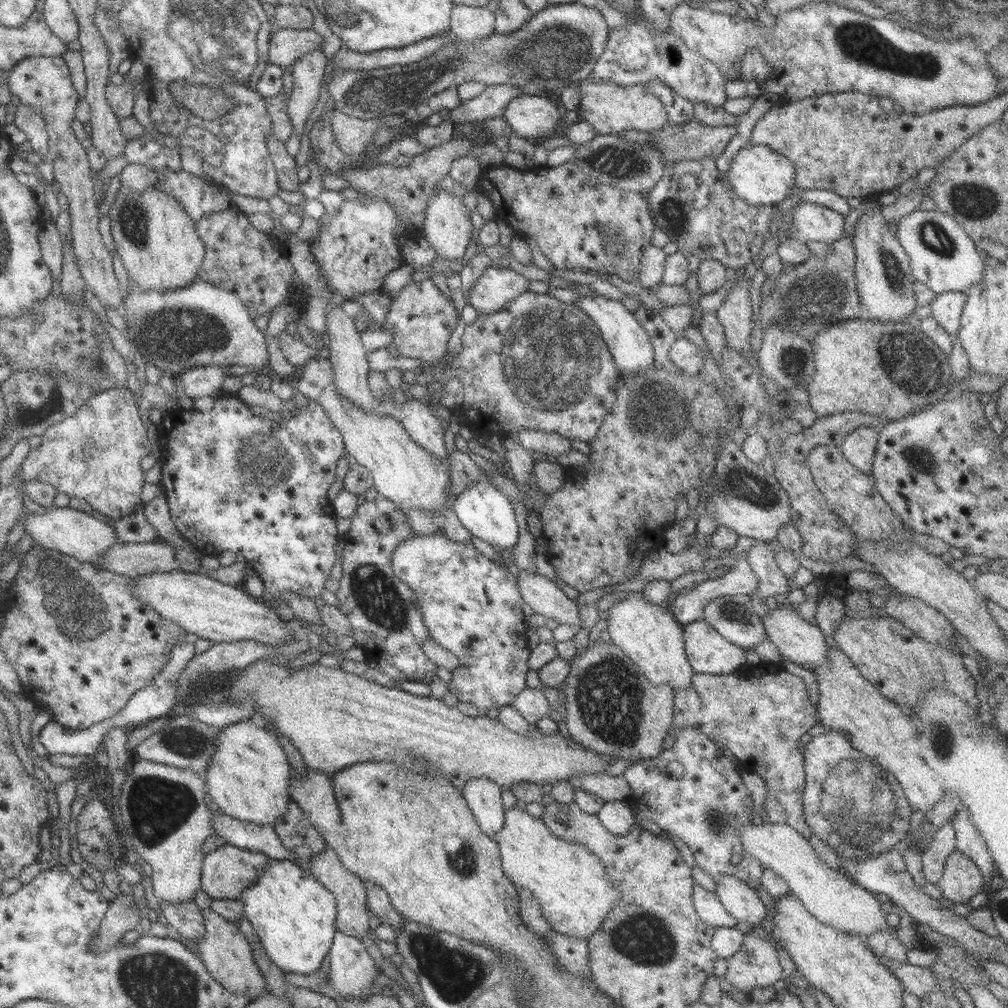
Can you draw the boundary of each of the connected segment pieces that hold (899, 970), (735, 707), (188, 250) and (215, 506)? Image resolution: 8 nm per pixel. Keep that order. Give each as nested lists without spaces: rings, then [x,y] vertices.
[[[887,960],[887,962],[887,968],[894,973],[906,991],[923,997],[930,991],[940,990],[938,981],[934,979],[930,968],[921,968],[908,962],[902,964],[898,960]]]
[[[760,664],[748,676],[694,673],[690,686],[675,690],[674,728],[693,726],[707,734],[722,750],[727,748],[738,758],[738,765],[747,773],[758,774],[765,782],[767,793],[763,803],[765,818],[772,823],[795,828],[804,838],[809,838],[811,828],[803,817],[802,793],[805,789],[805,756],[800,736],[818,722],[817,708],[808,697],[806,684],[801,677],[788,673],[781,664]]]
[[[122,185],[111,204],[109,212],[111,220],[111,233],[117,253],[122,259],[129,278],[138,283],[142,290],[174,290],[178,287],[188,286],[198,278],[198,270],[205,257],[205,244],[198,234],[196,223],[174,197],[165,190],[148,185],[144,190],[134,192]]]
[[[222,393],[210,410],[169,410],[158,430],[161,482],[172,521],[182,538],[203,554],[221,556],[228,550],[242,554],[249,571],[259,575],[272,596],[265,604],[286,621],[295,615],[282,595],[291,590],[308,599],[322,596],[328,577],[338,570],[334,564],[338,530],[328,490],[337,480],[337,462],[345,449],[342,433],[315,400],[309,400],[306,408],[297,408],[297,413],[298,430],[290,436],[276,421],[256,416],[238,393]]]

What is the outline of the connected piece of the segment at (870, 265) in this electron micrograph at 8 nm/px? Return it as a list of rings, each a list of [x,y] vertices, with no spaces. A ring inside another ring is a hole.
[[[881,209],[863,212],[853,231],[853,243],[855,277],[866,317],[888,322],[904,321],[904,318],[912,316],[918,305],[912,289],[916,280],[910,259],[897,236],[890,231]]]

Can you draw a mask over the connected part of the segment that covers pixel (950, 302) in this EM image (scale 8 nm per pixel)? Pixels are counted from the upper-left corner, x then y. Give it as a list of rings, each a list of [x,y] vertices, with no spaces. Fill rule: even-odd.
[[[952,292],[937,294],[929,304],[931,316],[934,317],[942,328],[956,340],[961,327],[961,314],[967,301],[966,292]]]

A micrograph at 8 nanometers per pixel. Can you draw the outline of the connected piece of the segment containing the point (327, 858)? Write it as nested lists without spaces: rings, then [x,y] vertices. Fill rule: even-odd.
[[[326,847],[322,852],[316,853],[311,858],[310,870],[318,882],[321,882],[335,896],[336,910],[334,924],[338,931],[349,934],[352,937],[374,939],[371,935],[368,916],[369,905],[367,904],[366,888],[363,880],[353,872],[350,872],[334,849]],[[366,935],[366,936],[365,936]]]

